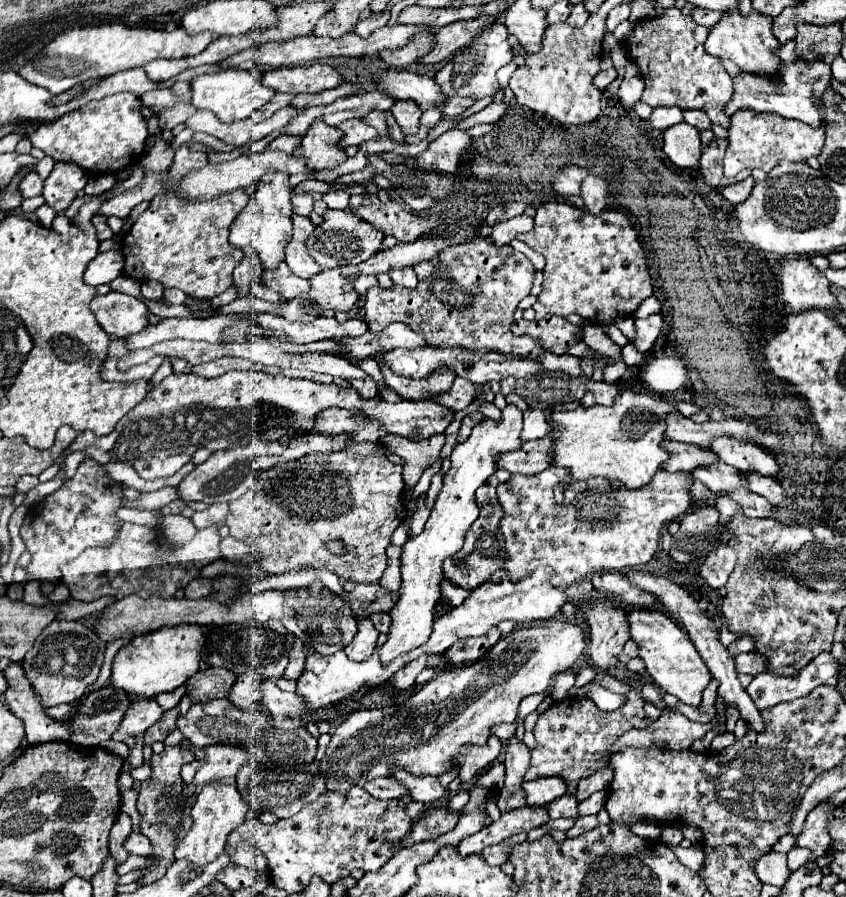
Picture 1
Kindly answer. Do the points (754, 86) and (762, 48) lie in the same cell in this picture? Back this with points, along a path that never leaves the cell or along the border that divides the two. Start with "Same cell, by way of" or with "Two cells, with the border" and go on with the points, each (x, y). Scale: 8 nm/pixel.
Two cells, with the border (742, 72), (751, 75), (761, 76), (763, 79), (770, 79), (771, 84), (774, 84), (775, 86)

